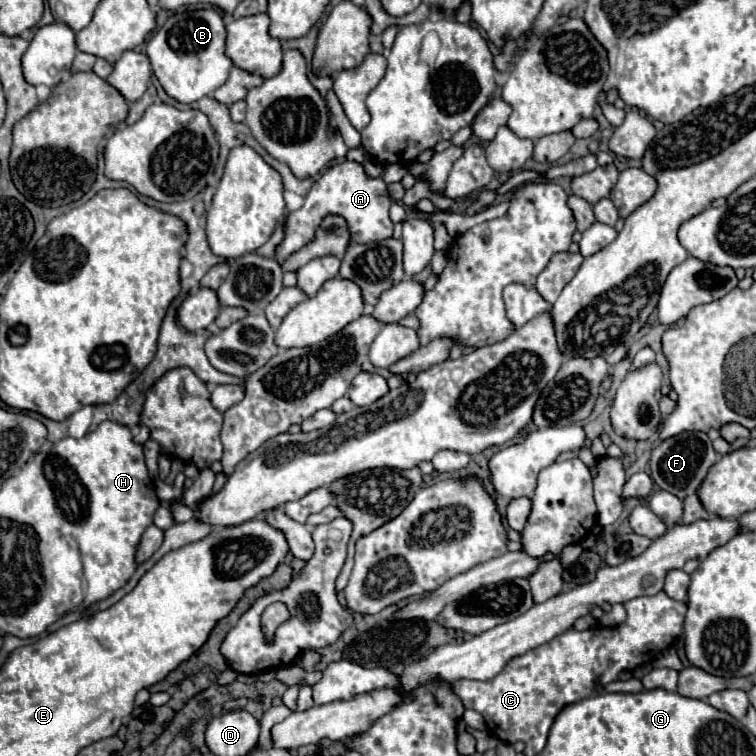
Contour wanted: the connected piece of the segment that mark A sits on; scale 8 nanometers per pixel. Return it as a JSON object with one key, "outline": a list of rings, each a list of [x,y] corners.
{"outline":[[[343,161],[335,167],[329,167],[311,187],[309,195],[305,197],[305,205],[293,213],[289,213],[285,225],[285,239],[277,247],[275,259],[283,263],[291,253],[301,249],[305,243],[309,243],[315,235],[315,229],[319,227],[321,219],[329,213],[343,215],[351,229],[351,241],[353,243],[371,243],[371,241],[383,241],[393,235],[393,221],[389,216],[392,199],[388,193],[387,185],[383,179],[371,179],[365,175],[361,163]]]}

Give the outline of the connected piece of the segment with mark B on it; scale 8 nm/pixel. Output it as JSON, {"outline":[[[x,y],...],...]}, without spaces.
{"outline":[[[185,11],[175,13],[165,21],[165,25],[149,39],[145,53],[167,95],[179,103],[195,103],[201,97],[211,95],[229,77],[233,61],[225,55],[225,39],[227,31],[221,11]]]}

